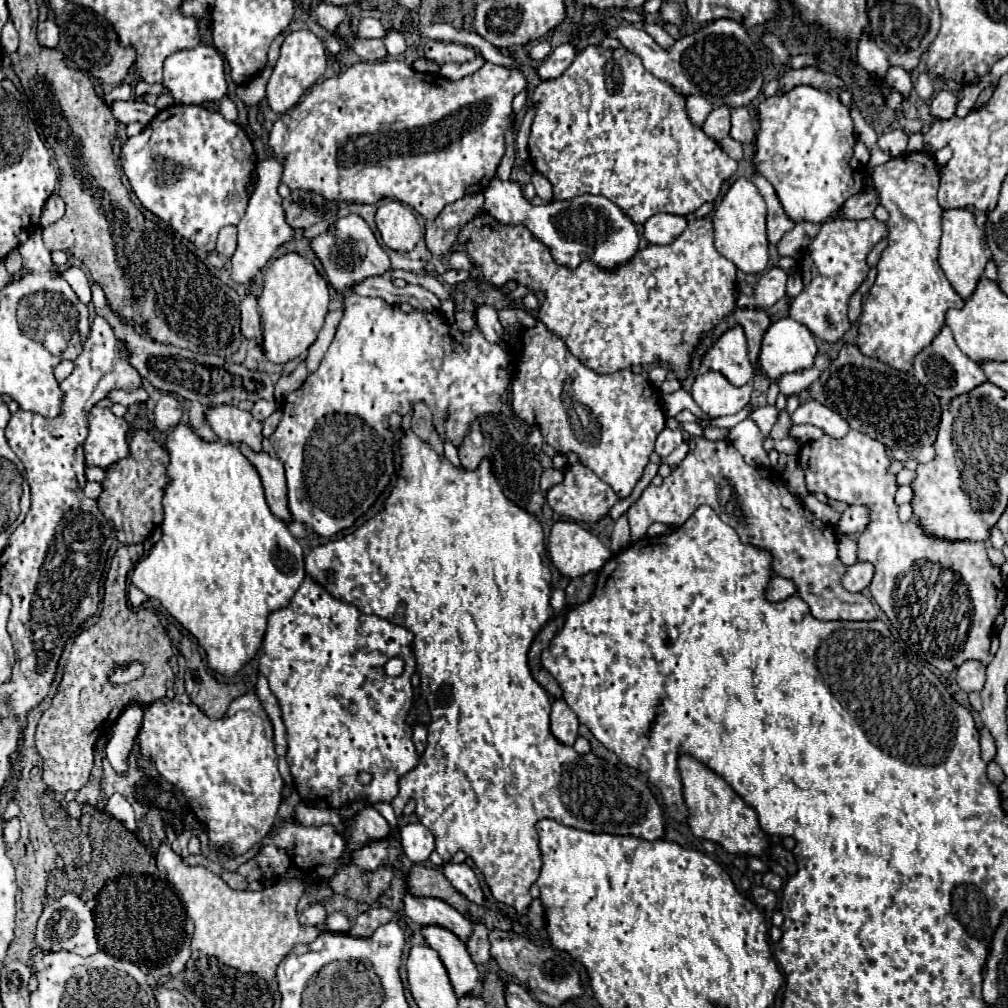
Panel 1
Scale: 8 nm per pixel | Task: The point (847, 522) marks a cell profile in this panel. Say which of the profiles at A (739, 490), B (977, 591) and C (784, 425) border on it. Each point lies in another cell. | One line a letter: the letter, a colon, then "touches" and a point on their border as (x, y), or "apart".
A: touches (833, 530)
B: touches (868, 515)
C: apart

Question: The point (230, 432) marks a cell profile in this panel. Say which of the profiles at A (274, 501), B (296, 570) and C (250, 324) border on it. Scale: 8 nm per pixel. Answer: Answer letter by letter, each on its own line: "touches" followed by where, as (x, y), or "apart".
A: touches (248, 445)
B: touches (226, 442)
C: apart

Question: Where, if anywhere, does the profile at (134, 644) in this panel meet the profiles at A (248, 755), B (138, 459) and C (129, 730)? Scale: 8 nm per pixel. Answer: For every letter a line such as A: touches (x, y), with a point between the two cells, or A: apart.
A: touches (158, 699)
B: touches (132, 543)
C: touches (123, 710)

